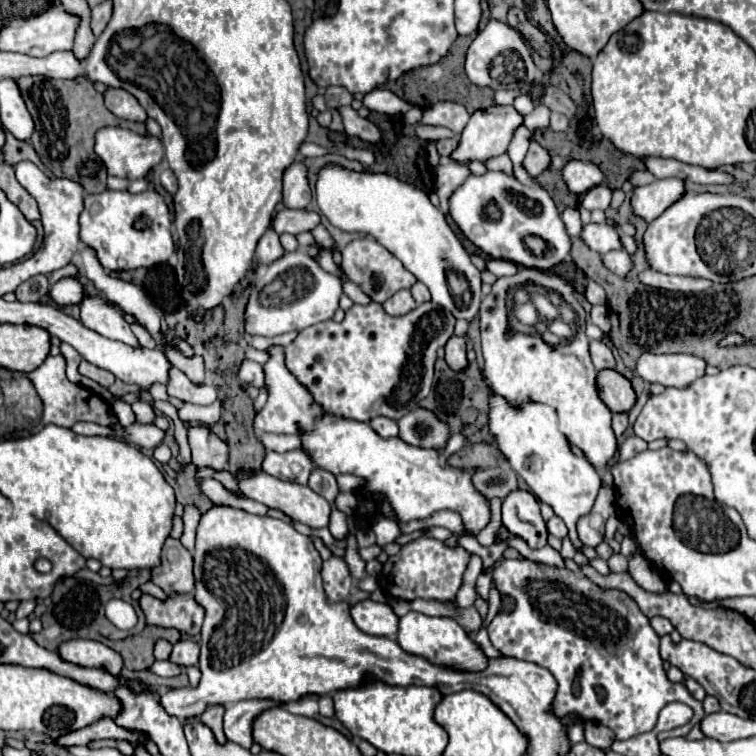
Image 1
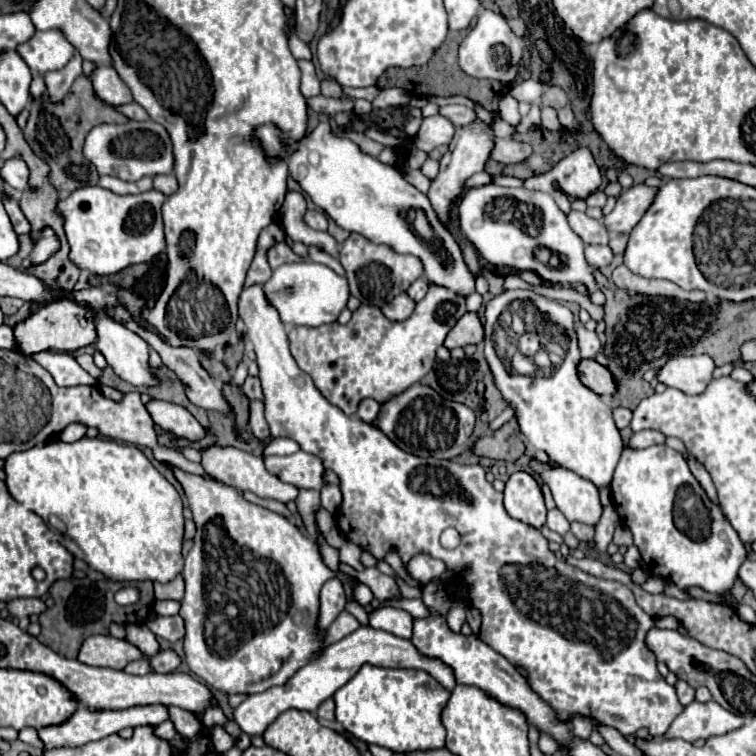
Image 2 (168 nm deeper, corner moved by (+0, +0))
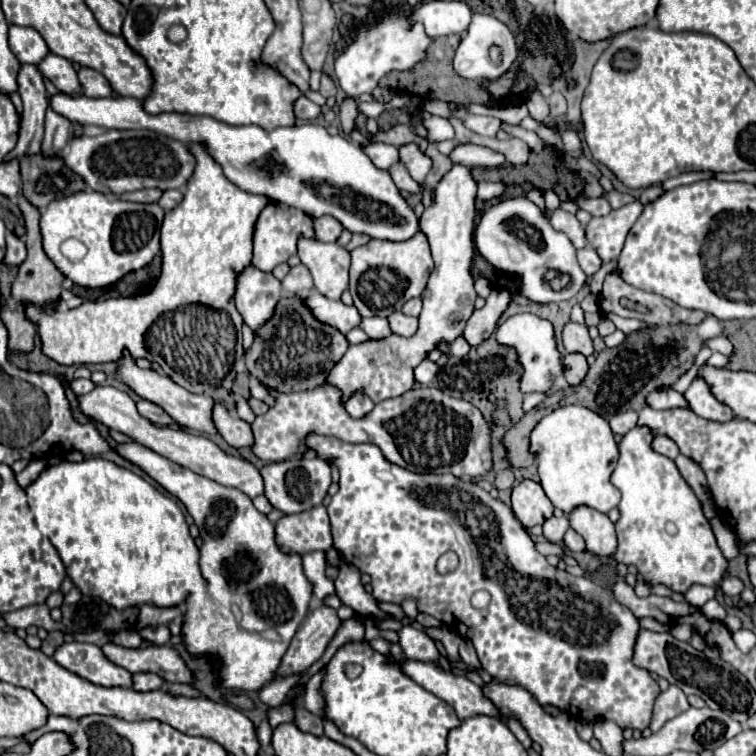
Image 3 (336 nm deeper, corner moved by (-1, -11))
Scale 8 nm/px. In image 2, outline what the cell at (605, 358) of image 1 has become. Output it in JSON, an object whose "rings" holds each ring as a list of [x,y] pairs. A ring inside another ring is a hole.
{"rings":[[[580,325],[578,329],[578,347],[584,359],[596,359],[598,353],[602,353],[602,343],[598,339],[598,335],[594,331],[588,331],[584,325]]]}

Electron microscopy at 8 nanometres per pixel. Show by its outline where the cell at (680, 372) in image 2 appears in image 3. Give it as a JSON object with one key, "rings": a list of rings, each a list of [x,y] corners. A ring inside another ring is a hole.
{"rings":[[[695,378],[683,396],[691,404],[691,410],[697,416],[705,418],[705,420],[725,422],[725,420],[733,420],[735,418],[735,414],[733,414],[733,410],[729,406],[725,406],[725,404],[721,404],[721,402],[717,402],[713,398],[709,386],[701,378]]]}

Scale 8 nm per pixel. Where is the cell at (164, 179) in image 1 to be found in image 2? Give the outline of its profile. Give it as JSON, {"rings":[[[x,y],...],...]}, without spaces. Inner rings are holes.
{"rings":[[[168,173],[168,175],[156,175],[154,177],[154,189],[160,191],[160,193],[164,193],[164,195],[172,195],[178,189],[178,181],[176,181],[176,177],[172,173]]]}

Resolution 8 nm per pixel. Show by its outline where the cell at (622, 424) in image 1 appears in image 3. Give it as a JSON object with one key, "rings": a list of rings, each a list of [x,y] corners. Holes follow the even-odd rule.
{"rings":[[[623,412],[623,414],[617,414],[613,418],[609,418],[609,426],[615,434],[623,436],[627,434],[631,428],[637,426],[637,412]]]}

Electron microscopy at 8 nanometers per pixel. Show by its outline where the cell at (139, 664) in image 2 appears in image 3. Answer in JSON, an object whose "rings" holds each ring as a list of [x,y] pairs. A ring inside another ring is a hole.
{"rings":[[[65,642],[53,652],[53,660],[69,672],[97,686],[131,686],[131,674],[101,654],[95,644]]]}

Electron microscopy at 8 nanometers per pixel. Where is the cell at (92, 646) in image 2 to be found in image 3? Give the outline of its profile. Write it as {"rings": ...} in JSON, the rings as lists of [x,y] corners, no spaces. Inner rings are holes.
{"rings":[[[109,642],[103,646],[103,654],[111,662],[129,670],[131,674],[153,672],[153,674],[159,674],[167,682],[185,682],[185,684],[195,682],[193,670],[189,670],[181,654],[167,644],[131,650],[131,648],[123,648]]]}

